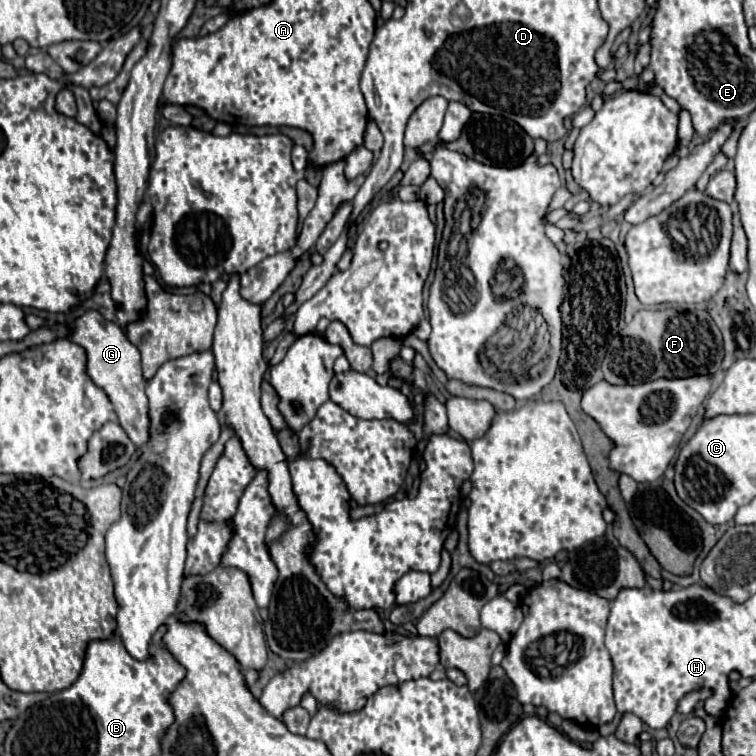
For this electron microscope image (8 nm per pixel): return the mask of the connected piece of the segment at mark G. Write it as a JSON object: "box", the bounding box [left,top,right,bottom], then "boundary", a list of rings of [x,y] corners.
{"box":[69,310,147,446],"boundary":[[[87,310],[69,326],[71,342],[79,344],[87,354],[87,376],[107,392],[121,428],[131,438],[135,446],[147,442],[147,396],[145,396],[145,378],[141,374],[141,356],[139,350],[127,340],[121,326],[105,320],[97,310]]]}

